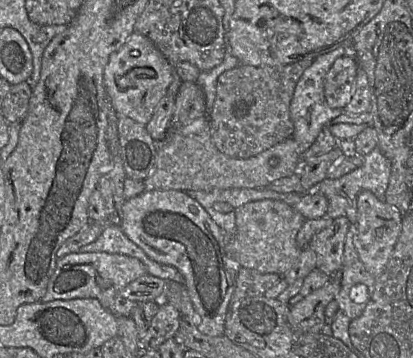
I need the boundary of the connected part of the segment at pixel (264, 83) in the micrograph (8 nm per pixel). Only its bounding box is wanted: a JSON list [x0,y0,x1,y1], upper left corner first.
[208,54,322,159]

